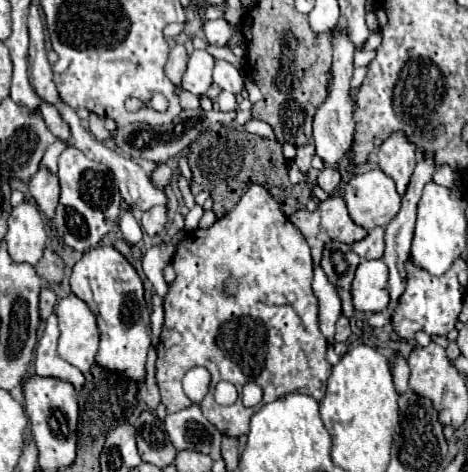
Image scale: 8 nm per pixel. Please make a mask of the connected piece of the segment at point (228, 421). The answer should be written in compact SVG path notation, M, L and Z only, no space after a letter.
M249 186L235 210L219 218L211 228L187 232L173 258L173 268L177 272L177 280L171 284L165 298L165 324L157 346L157 384L167 412L179 412L191 406L191 400L181 388L181 380L185 372L195 366L203 366L211 372L211 386L199 408L203 416L225 436L237 438L247 434L249 420L261 406L245 408L241 400L233 406L219 406L213 398L213 390L221 380L235 384L237 390L241 390L249 380L257 382L263 388L263 404L269 404L289 392L309 394L319 402L323 400L331 364L325 360L327 340L319 332L317 298L311 290L311 252L303 234L289 222L263 186Z

